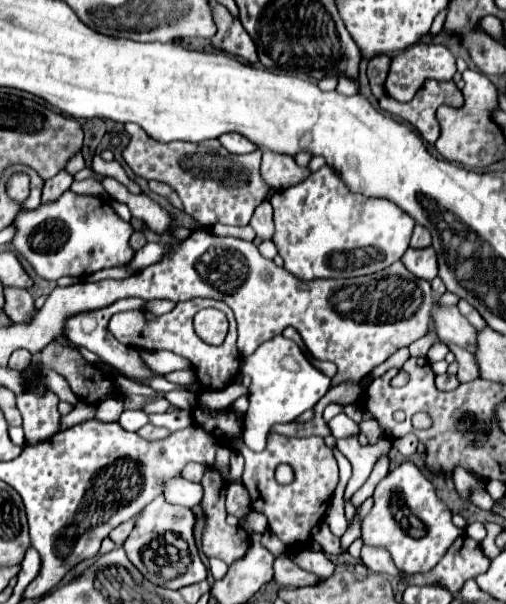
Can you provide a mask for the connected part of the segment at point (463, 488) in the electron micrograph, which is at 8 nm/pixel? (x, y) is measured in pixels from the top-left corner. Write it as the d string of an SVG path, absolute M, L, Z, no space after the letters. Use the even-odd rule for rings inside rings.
M455 467L453 469L453 481L455 481L455 487L457 487L457 491L459 491L459 495L463 497L463 499L467 499L469 497L469 491L473 489L473 487L483 487L479 481L475 481L463 467Z

